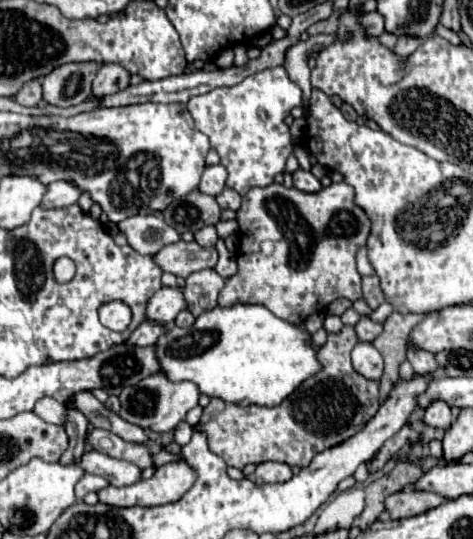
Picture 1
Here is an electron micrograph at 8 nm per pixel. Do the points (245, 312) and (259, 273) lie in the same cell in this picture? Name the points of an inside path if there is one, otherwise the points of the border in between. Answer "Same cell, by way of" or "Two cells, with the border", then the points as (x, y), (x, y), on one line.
Two cells, with the border (218, 306), (228, 308), (238, 303), (265, 305), (266, 309), (269, 309), (276, 317), (296, 325), (302, 324)

